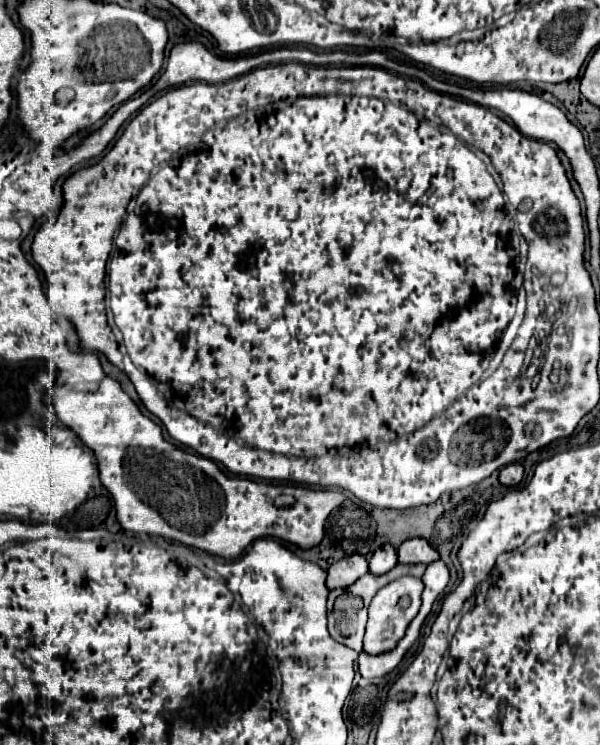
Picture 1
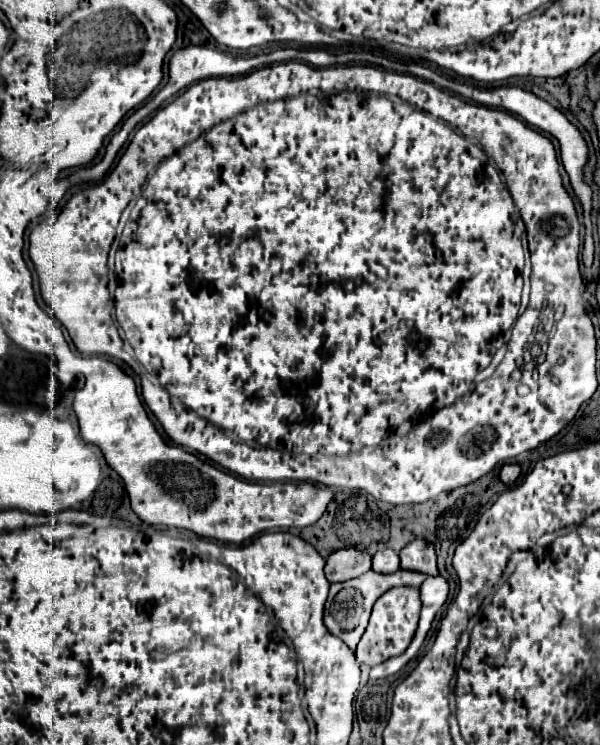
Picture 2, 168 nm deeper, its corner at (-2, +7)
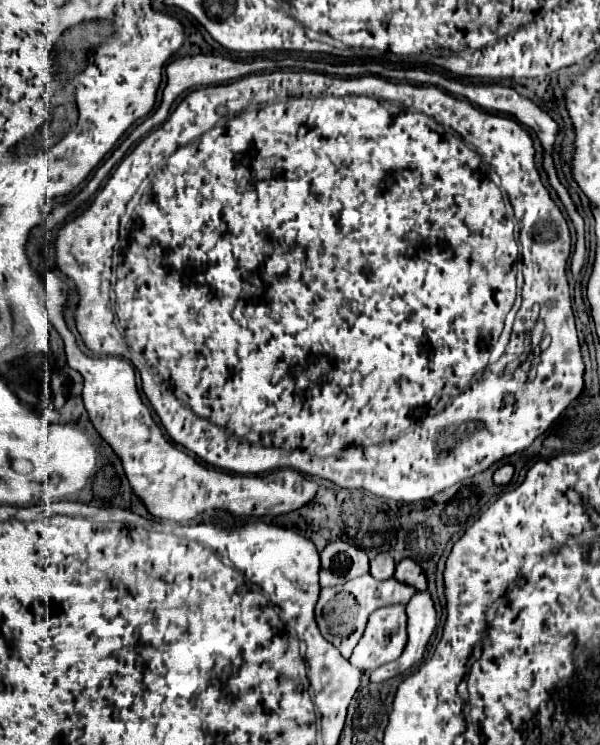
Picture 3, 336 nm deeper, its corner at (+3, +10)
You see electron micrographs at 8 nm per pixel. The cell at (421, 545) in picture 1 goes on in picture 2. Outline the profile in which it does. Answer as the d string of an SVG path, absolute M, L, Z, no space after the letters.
M414 539L400 551L400 567L412 569L412 571L422 571L426 575L436 575L438 563L436 563L434 545L424 539Z

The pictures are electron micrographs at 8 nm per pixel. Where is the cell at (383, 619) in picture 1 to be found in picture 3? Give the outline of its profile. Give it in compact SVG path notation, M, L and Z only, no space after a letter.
M395 604L379 608L371 614L365 634L349 662L359 670L375 670L383 664L397 660L407 644L407 614L405 608Z

